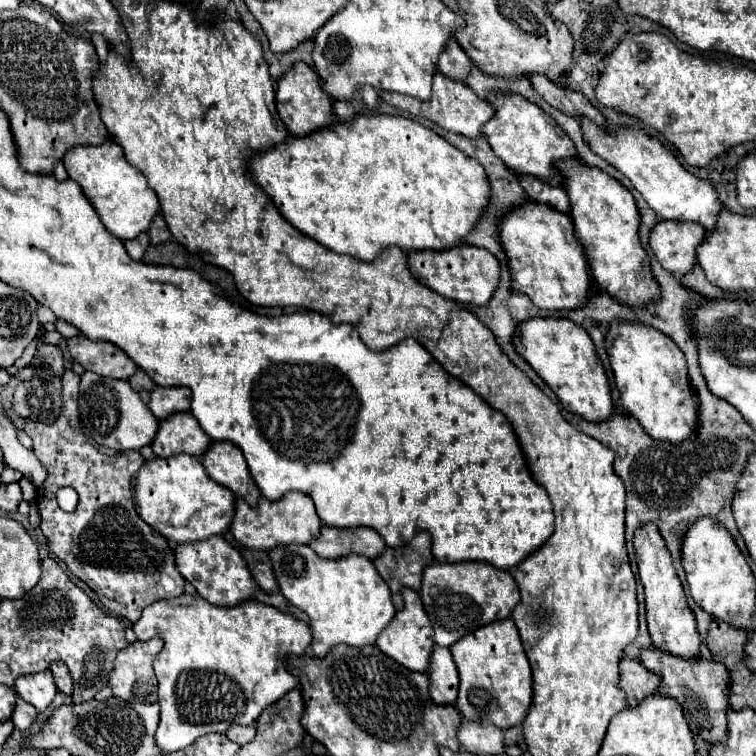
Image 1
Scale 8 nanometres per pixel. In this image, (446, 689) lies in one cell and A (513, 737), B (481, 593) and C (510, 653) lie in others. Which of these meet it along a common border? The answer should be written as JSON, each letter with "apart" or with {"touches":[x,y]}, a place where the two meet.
{"A":"apart","B":{"touches":[442,646]},"C":{"touches":[458,674]}}

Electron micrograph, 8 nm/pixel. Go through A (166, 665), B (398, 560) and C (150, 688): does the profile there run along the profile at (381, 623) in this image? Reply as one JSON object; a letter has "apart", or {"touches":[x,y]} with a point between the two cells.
{"A":{"touches":[311,634]},"B":{"touches":[386,583]},"C":"apart"}

